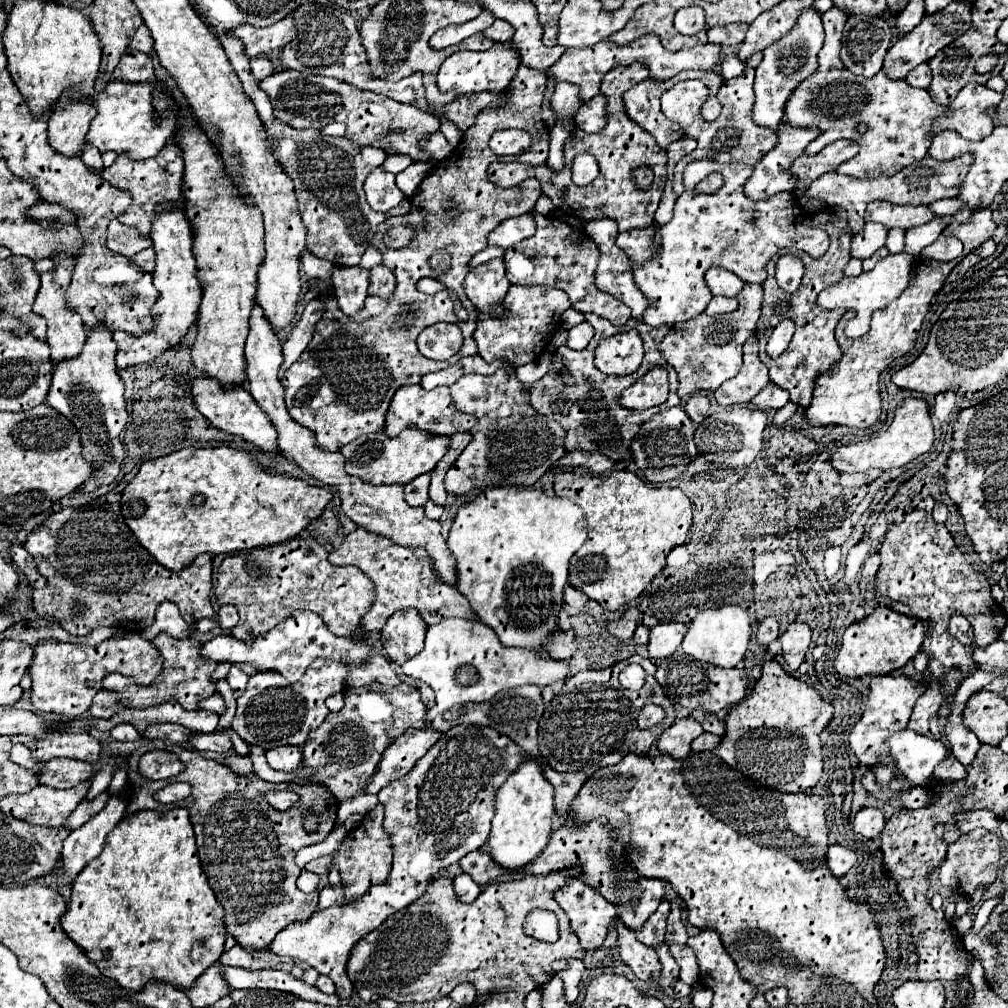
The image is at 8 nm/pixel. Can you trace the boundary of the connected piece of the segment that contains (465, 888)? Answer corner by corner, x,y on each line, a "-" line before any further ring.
459,874
453,878
453,886
455,886
455,894
459,898
459,902
473,902
479,894
481,894
481,888
471,882
471,876
469,874

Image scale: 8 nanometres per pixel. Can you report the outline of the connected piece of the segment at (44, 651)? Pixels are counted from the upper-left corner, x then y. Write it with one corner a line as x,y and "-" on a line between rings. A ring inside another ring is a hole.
137,632
125,638
109,638
97,646
65,644
59,640
41,640
35,646
35,656
29,666
33,680
31,702
41,712
55,712
65,716
81,716
89,710
91,698
103,688
101,680
107,674
123,674
135,678
137,684
149,684
161,674
163,664
159,662
159,652
149,640
143,640

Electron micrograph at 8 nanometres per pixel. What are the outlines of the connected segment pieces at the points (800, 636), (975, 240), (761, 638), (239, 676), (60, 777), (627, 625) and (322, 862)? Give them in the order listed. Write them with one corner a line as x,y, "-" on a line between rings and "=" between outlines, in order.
793,622
789,624
789,628
783,632
779,640
789,670
797,670
805,660
805,652
811,644
811,628
803,622
=
985,208
985,210
977,210
967,222
955,224
953,230
945,228
945,234
951,234
951,236
957,236
959,240
963,240
963,250
965,250
965,254
969,254
979,244
989,240
993,236
995,228
997,228
997,224
991,218
991,210
=
765,618
761,620
759,624
759,630
757,630
757,642
767,646
771,644
775,638
779,638
779,622
775,618
=
231,666
229,674
227,674
227,682
229,682
229,686
233,688
235,698
239,698
239,694
243,694
247,680
249,680
249,674
247,674
247,672
243,672
239,666
=
55,758
41,766
41,784
51,788
73,788
79,782
91,780
95,768
91,764
69,760
69,758
=
627,608
619,620
613,620
607,624
607,630
617,638
631,638
639,622
639,610
=
323,856
317,860
311,860
309,864
305,864
305,870
315,872
317,876
323,876
323,888
327,886
327,874
329,874
329,864
331,864
331,856

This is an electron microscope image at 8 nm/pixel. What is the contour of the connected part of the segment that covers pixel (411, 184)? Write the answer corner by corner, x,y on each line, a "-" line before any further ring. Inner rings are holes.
413,162
411,166
407,166
403,172
399,172
395,176
395,182
399,186
399,190
403,190
405,196
411,196
415,192
415,188
421,184
421,180
427,176
427,168
429,164
421,164
421,162

